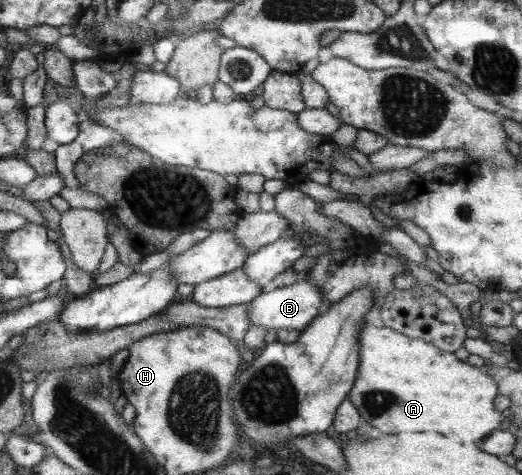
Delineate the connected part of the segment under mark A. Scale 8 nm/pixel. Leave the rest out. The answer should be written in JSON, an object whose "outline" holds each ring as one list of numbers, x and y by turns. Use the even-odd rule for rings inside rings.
{"outline":[[365,323,359,332,360,366,347,398,359,410,360,421,369,422,370,426,381,430,379,434,439,434,453,444,469,444,469,448,476,448,477,442,495,431,504,420,503,413,493,410,493,398,498,394,498,386,485,370,459,362,452,352,441,351,424,340,409,338,389,327,377,328]]}

